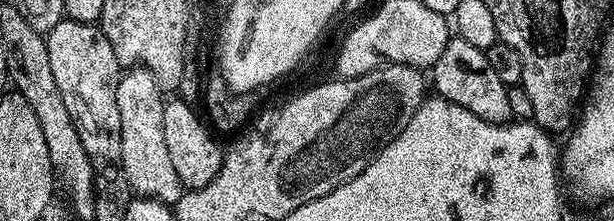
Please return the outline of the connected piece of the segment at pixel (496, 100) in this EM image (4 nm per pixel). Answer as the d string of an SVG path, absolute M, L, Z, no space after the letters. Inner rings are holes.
M451 36L444 55L440 55L440 59L436 59L432 67L433 73L432 85L433 88L434 85L438 88L435 89L437 96L472 111L472 115L476 115L490 125L504 125L511 120L508 86L500 83L496 71L492 71L492 63L488 63L485 49L472 47L472 43L464 43L464 39L460 36Z

